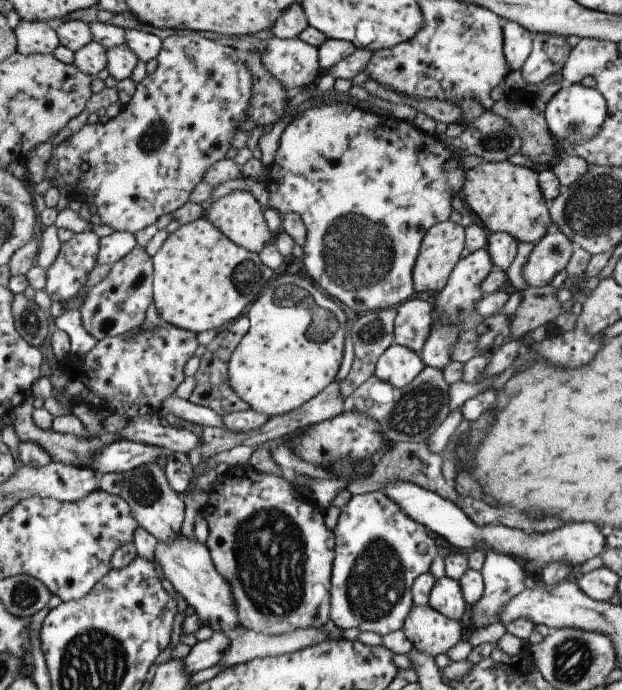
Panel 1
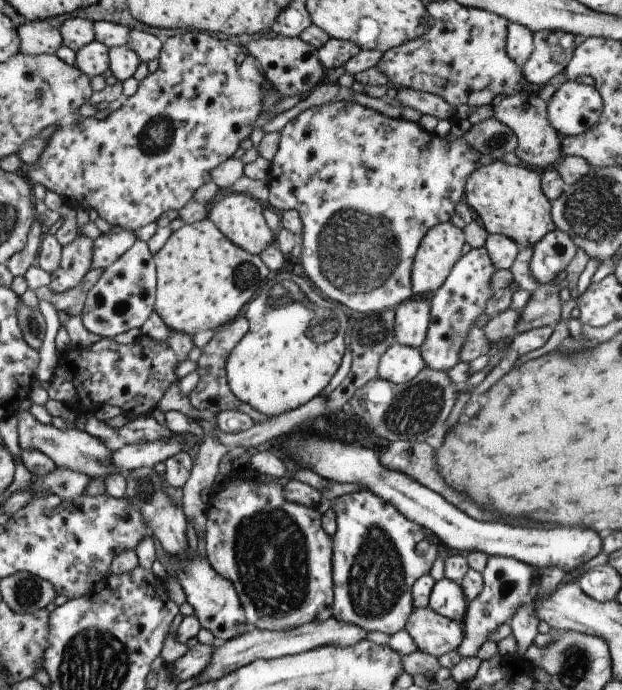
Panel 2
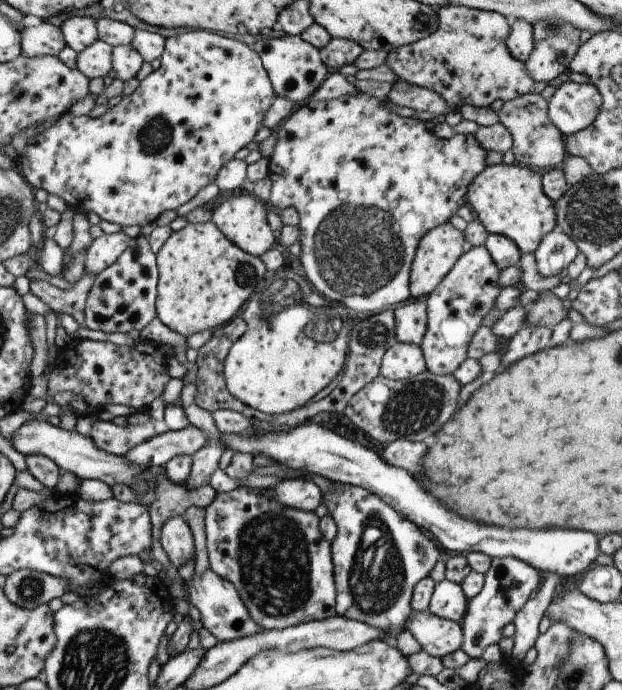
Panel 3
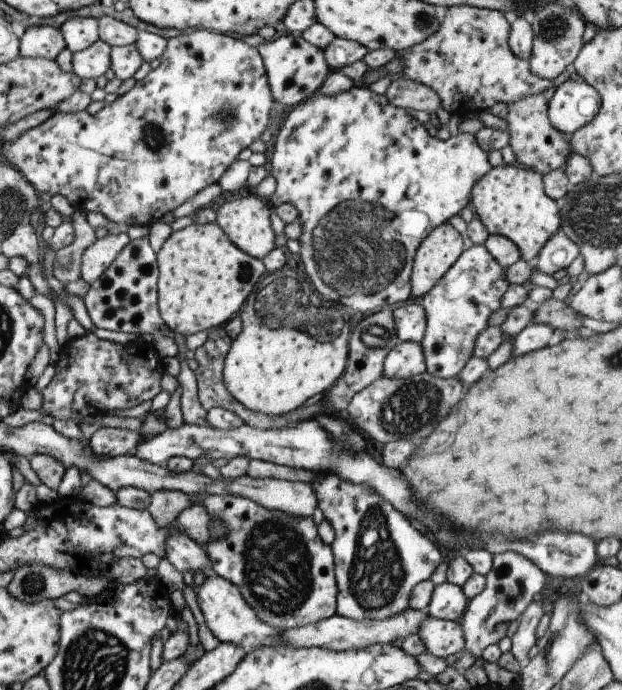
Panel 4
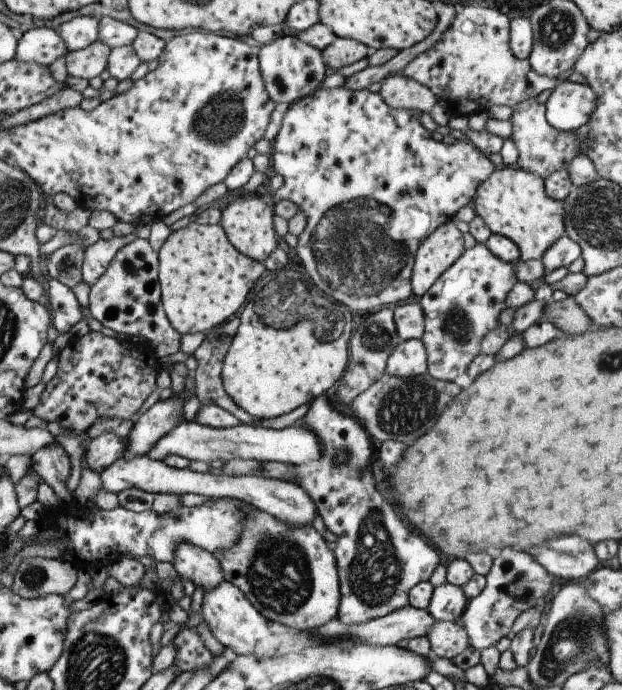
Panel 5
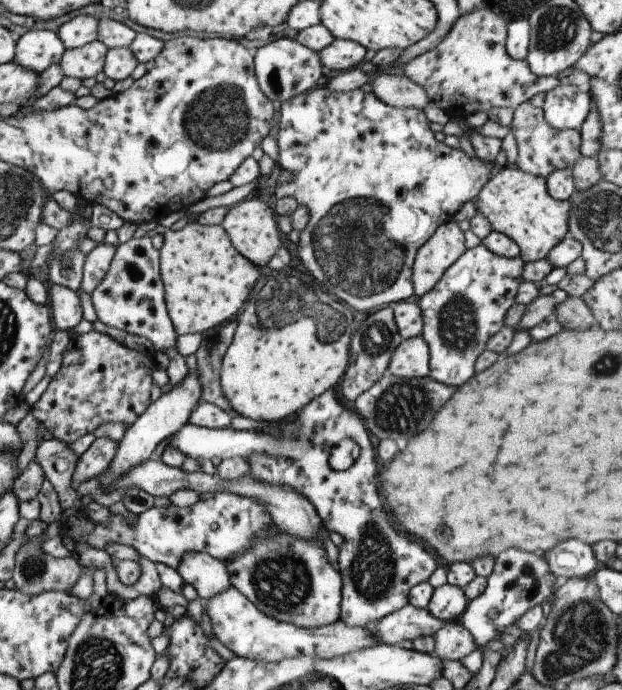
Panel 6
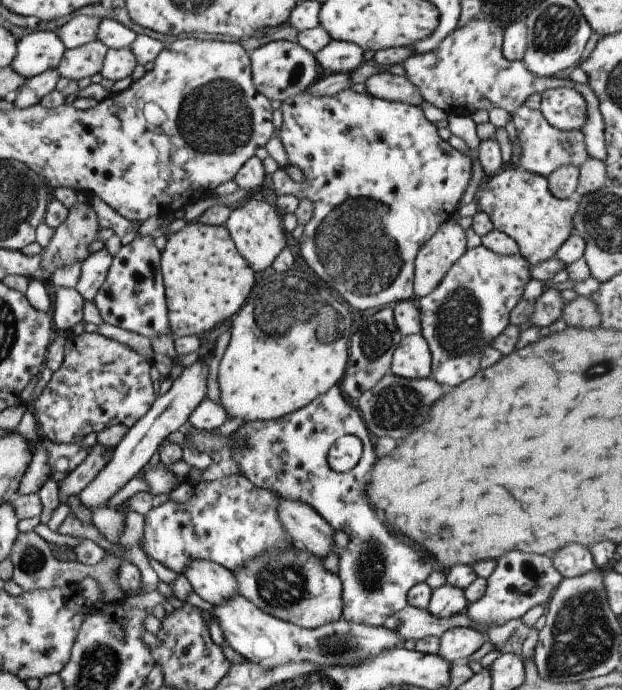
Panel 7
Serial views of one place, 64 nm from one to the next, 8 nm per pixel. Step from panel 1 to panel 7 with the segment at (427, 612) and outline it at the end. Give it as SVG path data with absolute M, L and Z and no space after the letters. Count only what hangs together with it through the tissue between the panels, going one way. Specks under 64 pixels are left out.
M468 627L449 628L438 638L439 650L436 654L449 663L465 662L467 656L471 656L486 641L484 635Z

